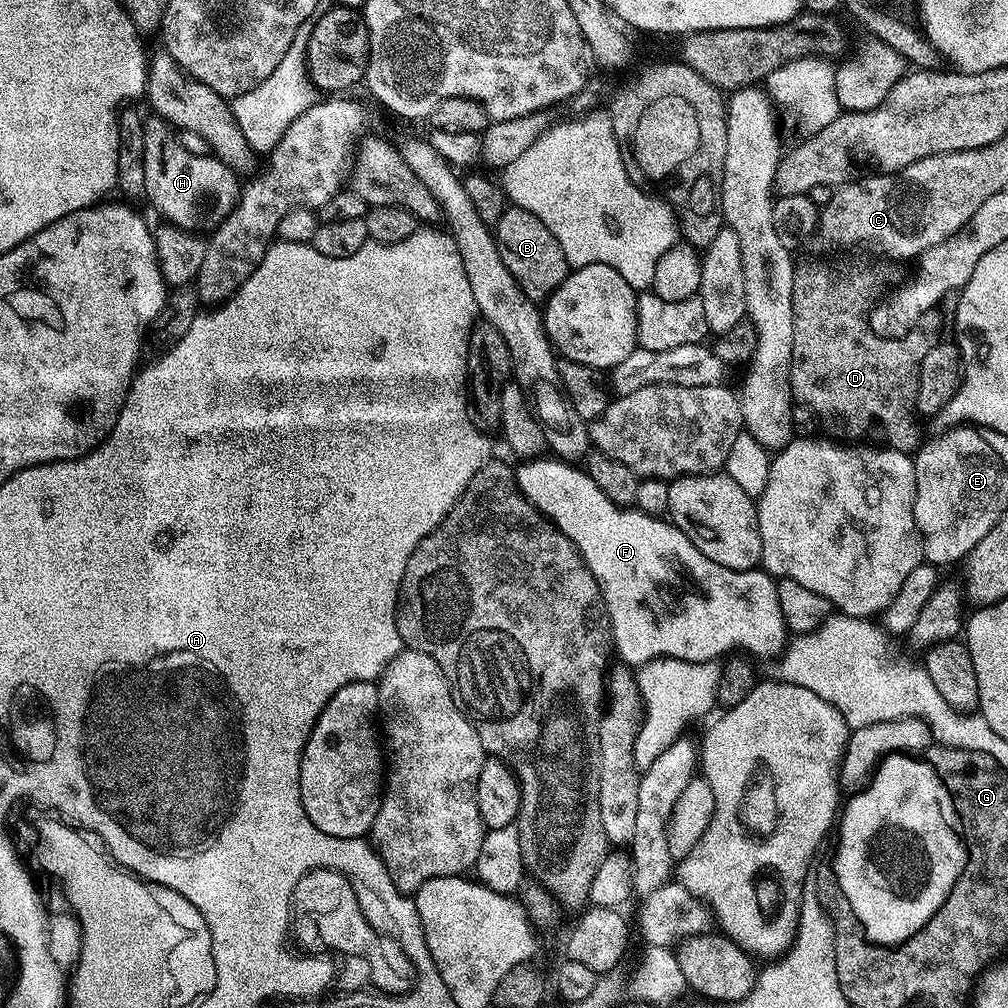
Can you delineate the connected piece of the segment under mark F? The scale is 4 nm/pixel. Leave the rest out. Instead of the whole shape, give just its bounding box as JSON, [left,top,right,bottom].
[515,458,785,666]

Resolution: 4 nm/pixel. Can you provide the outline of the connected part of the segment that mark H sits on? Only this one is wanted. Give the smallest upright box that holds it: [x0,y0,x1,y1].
[143,114,242,234]

